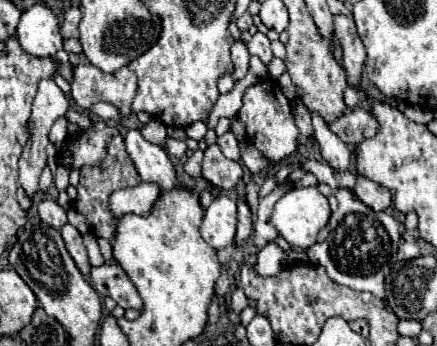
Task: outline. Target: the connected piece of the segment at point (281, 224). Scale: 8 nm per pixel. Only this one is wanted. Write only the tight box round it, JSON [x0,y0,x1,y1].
[273,187,331,249]

